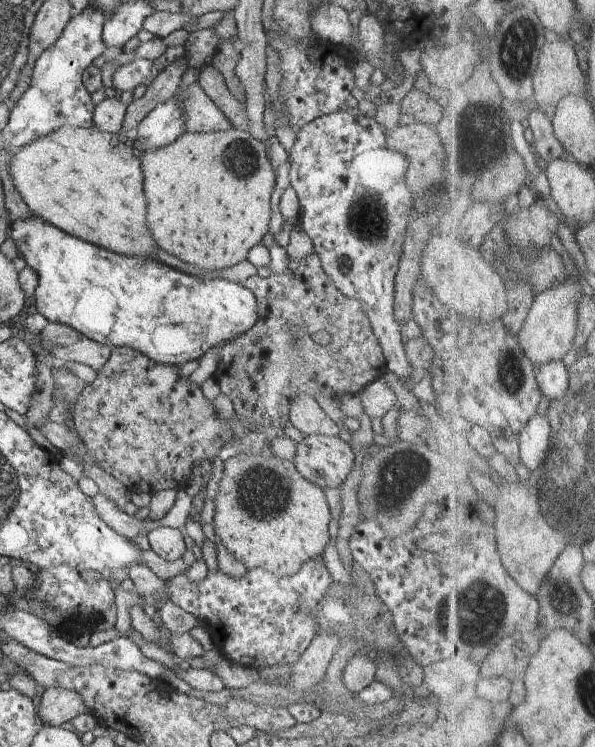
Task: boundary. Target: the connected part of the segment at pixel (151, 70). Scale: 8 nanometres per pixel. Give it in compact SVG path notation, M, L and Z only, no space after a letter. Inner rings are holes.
M136 59L121 66L113 76L113 88L133 92L138 86L150 88L161 69L153 60Z

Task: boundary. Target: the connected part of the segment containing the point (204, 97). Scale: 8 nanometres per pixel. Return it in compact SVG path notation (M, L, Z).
M199 82L189 84L174 99L179 102L183 114L184 132L226 131L233 127Z

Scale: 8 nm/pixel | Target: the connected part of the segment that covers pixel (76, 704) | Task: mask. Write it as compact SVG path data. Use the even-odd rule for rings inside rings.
M62 687L45 688L36 712L46 725L70 725L77 716L84 714L95 719L80 694Z

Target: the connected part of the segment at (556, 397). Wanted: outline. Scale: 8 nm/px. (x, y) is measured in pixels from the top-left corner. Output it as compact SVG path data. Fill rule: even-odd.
M553 362L538 372L539 381L546 397L552 402L562 400L571 389L571 370L564 362Z

